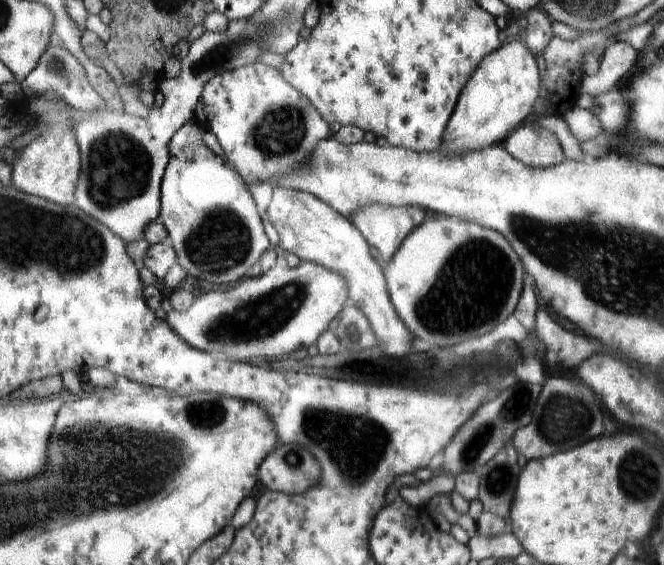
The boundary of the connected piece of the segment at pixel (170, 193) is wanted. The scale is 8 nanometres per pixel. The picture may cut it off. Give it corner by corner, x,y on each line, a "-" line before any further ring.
189,120
171,139
170,162
166,166
161,184
159,219
166,228
167,241
174,248
178,264
190,278
202,278
212,282
214,286
229,287
245,278
246,272
259,262
271,245
248,186
224,158
216,156
206,146
201,132
194,120

